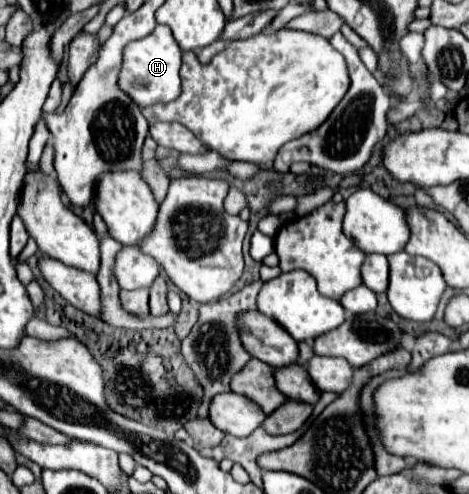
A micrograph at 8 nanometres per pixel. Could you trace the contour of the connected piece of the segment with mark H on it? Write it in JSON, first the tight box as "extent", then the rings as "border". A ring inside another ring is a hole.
{"extent":[120,26,182,106],"border":[[[156,26],[152,34],[142,40],[130,42],[124,48],[124,64],[120,72],[120,88],[138,104],[150,106],[158,102],[172,102],[182,94],[182,80],[180,80],[180,64],[182,64],[182,50],[176,44],[172,30],[168,26]]]}

